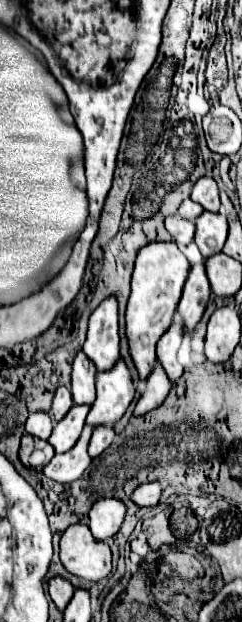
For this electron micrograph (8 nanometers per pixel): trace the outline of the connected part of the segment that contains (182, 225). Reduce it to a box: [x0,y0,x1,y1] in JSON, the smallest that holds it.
[164,216,195,246]

